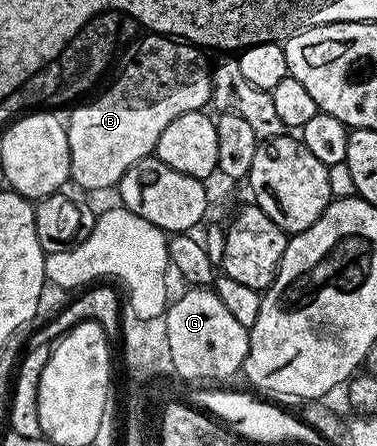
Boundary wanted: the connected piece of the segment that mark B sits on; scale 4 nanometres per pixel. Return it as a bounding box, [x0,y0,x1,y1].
[66,35,211,189]

